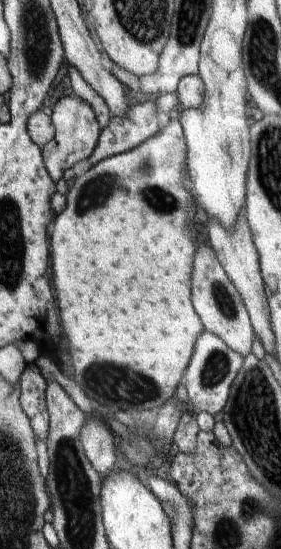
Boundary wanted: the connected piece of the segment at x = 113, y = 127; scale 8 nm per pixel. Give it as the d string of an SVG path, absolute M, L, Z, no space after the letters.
M153 100L153 102L131 106L127 114L111 116L107 126L101 128L97 146L93 154L87 158L87 162L91 166L99 164L99 160L133 150L147 138L155 136L159 132L155 114L157 114L157 104Z

